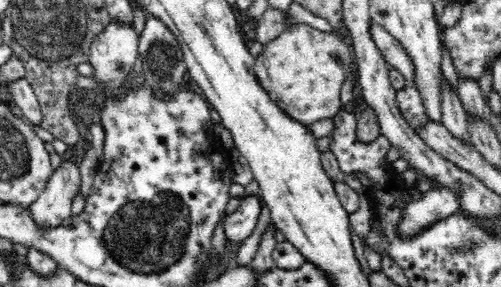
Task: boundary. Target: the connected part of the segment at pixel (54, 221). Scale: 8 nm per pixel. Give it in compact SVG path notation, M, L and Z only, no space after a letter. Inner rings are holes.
M66 161L62 162L60 167L52 172L49 182L46 184L44 191L36 201L30 204L30 217L34 220L36 228L55 228L62 225L64 219L68 219L73 215L70 209L74 195L80 189L81 177L80 168L74 163Z

